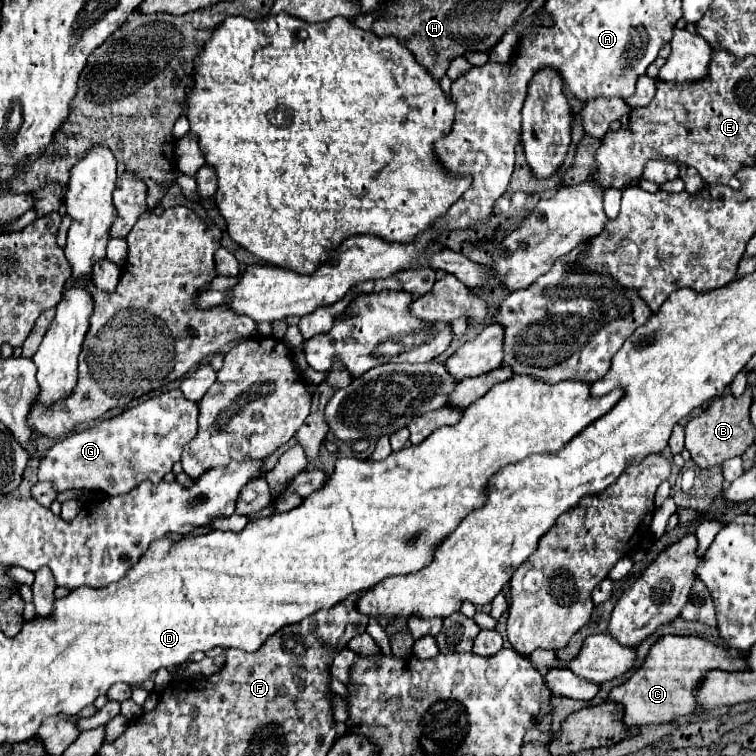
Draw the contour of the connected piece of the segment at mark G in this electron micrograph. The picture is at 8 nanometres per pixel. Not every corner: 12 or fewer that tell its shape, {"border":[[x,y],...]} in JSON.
{"border":[[180,389],[52,445],[54,491],[160,483],[198,431]]}

